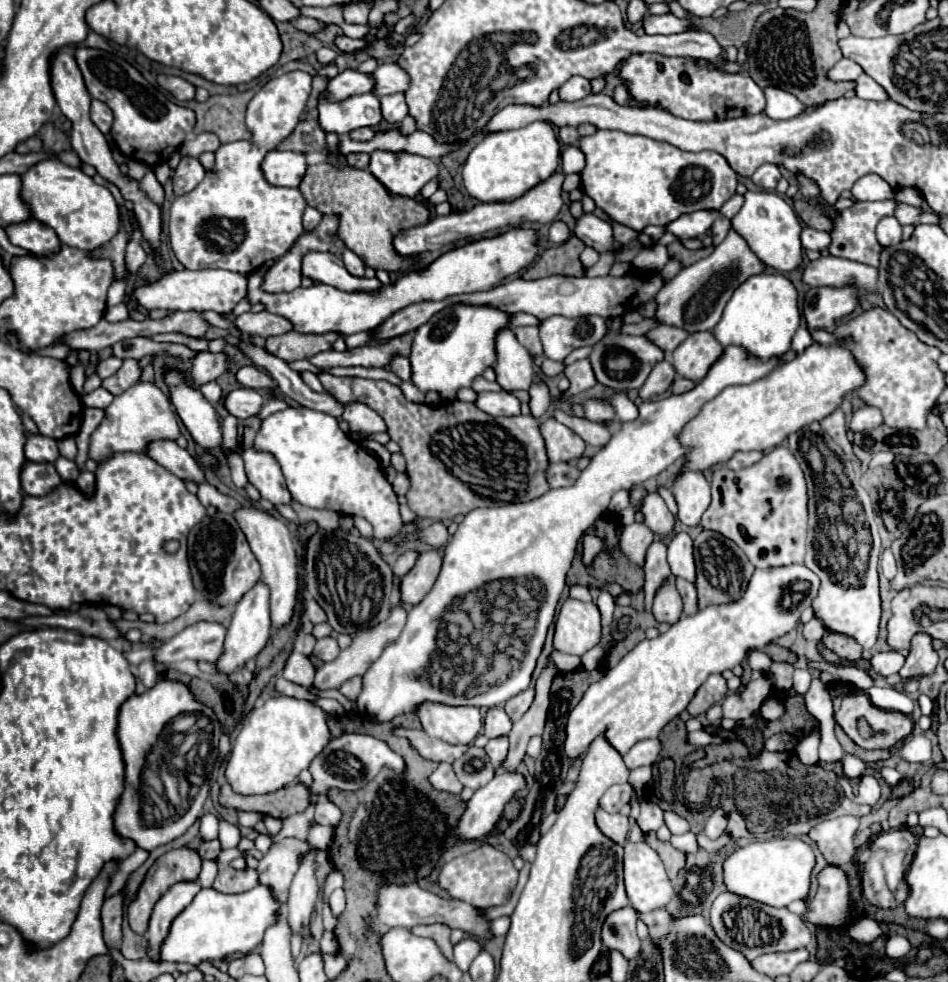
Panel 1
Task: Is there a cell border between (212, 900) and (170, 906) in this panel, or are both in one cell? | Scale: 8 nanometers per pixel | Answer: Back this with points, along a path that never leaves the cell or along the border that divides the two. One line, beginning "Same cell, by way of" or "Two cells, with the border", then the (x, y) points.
Two cells, with the border (160, 960), (160, 948), (169, 932), (173, 919), (185, 907), (191, 904), (195, 895), (202, 888)

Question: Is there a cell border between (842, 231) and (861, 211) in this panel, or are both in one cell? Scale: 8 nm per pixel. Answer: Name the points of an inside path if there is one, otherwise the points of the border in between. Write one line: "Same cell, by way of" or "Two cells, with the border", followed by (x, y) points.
Same cell, by way of (850, 221)

